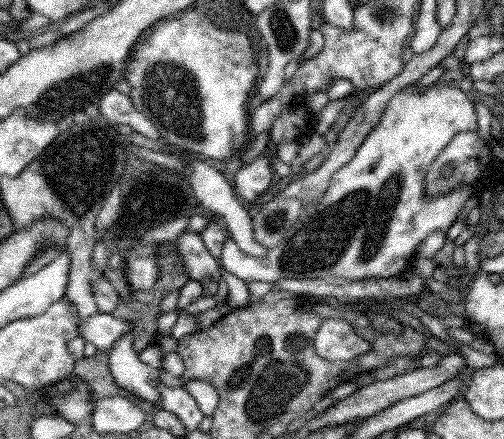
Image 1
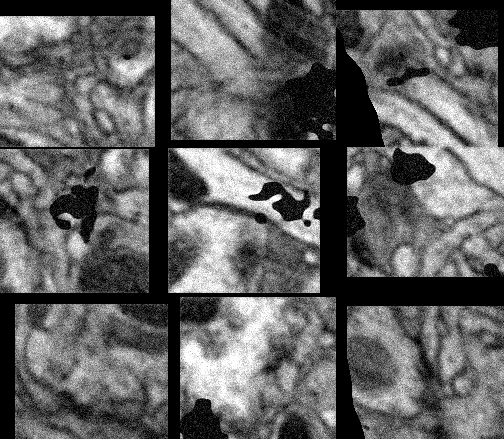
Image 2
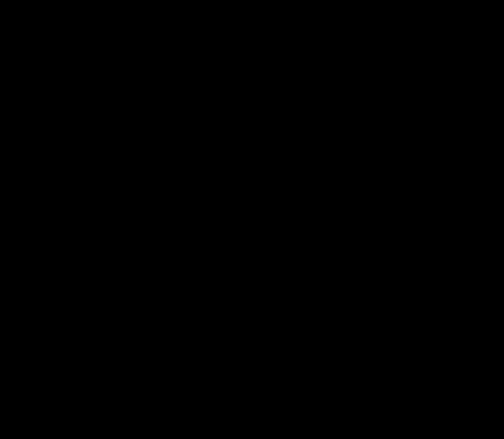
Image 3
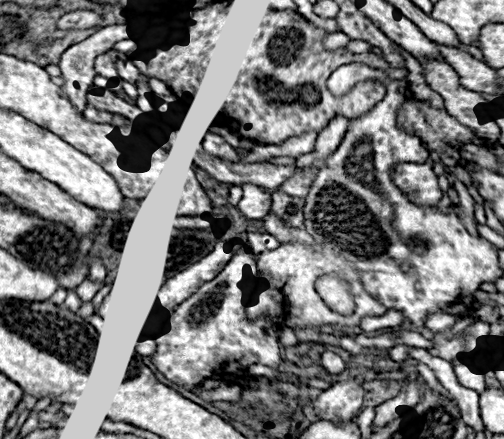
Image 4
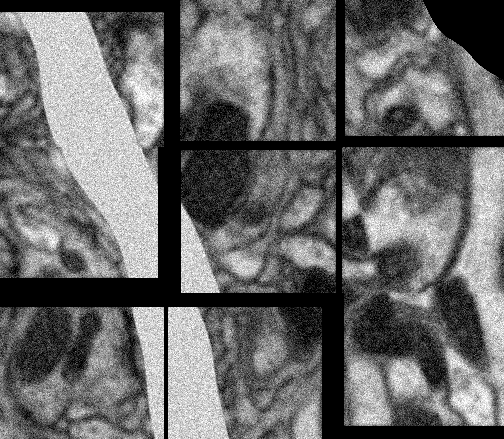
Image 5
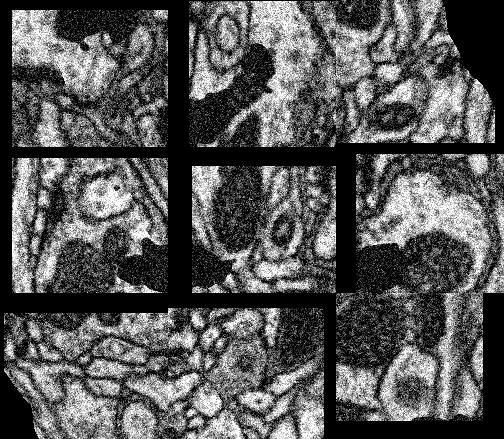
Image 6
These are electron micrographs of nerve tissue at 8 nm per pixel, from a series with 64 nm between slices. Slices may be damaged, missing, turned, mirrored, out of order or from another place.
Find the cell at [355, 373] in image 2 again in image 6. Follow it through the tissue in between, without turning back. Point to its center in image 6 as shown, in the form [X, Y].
[85, 419]

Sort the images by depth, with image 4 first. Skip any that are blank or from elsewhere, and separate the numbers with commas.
4, 2, 5, 1, 6

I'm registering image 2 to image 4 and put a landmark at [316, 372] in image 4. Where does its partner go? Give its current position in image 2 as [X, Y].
[88, 63]

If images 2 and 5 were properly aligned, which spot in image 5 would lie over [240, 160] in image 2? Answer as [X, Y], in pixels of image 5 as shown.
[502, 265]

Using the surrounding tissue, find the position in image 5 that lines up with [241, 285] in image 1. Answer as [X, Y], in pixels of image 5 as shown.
[220, 273]

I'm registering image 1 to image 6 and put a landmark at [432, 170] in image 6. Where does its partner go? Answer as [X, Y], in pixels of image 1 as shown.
[243, 29]

